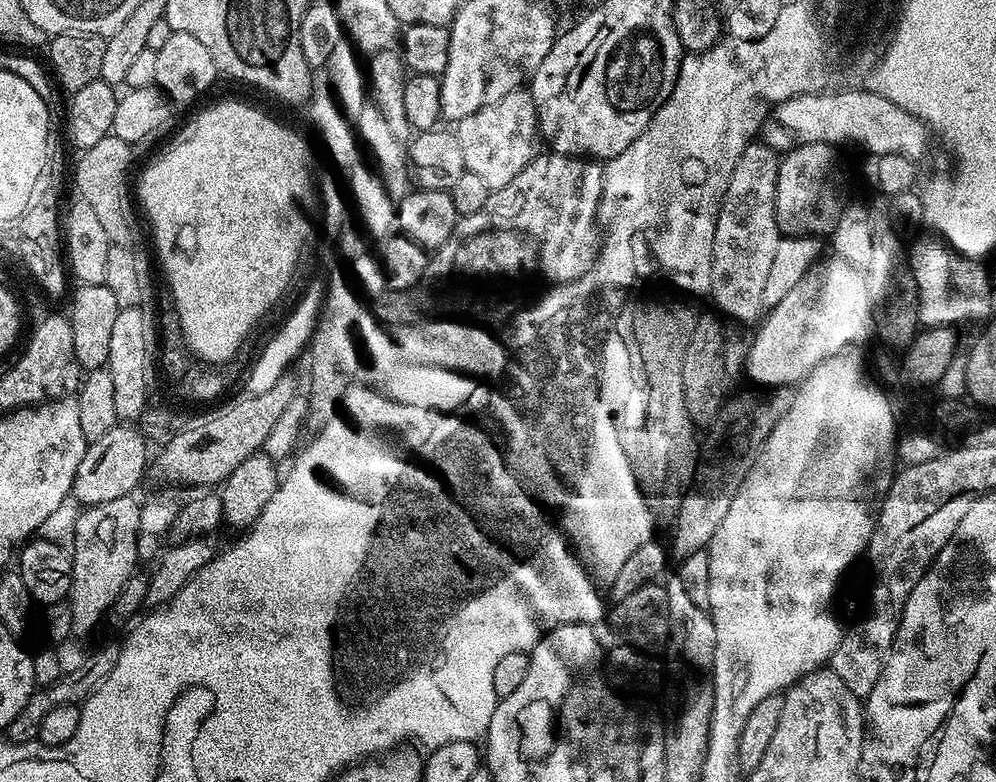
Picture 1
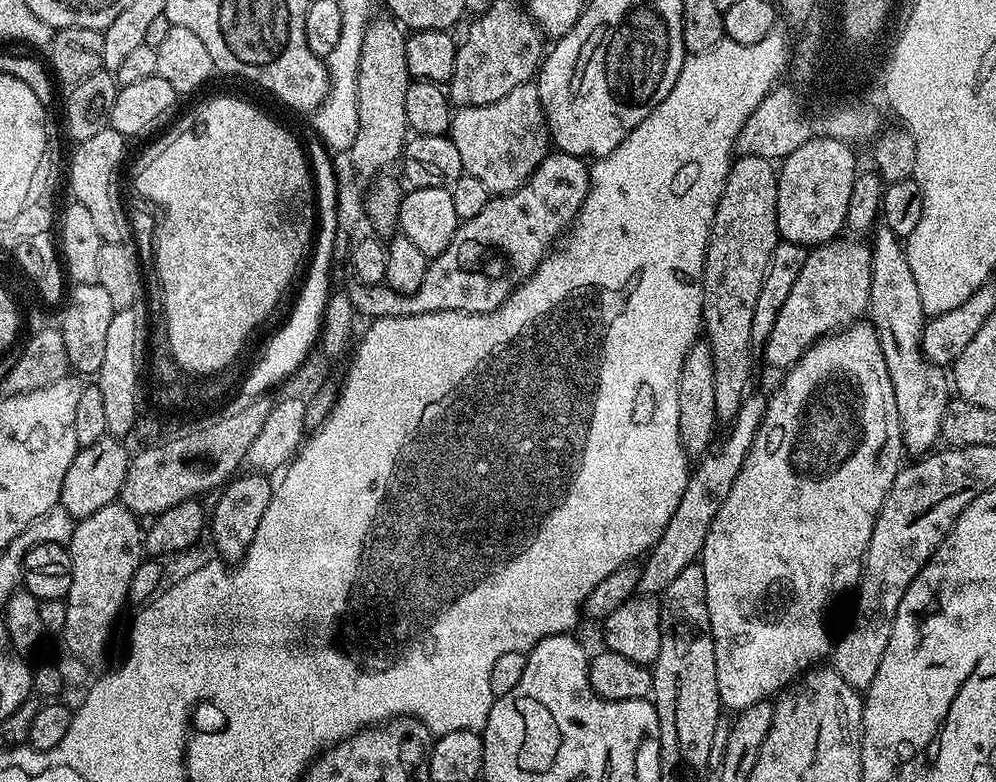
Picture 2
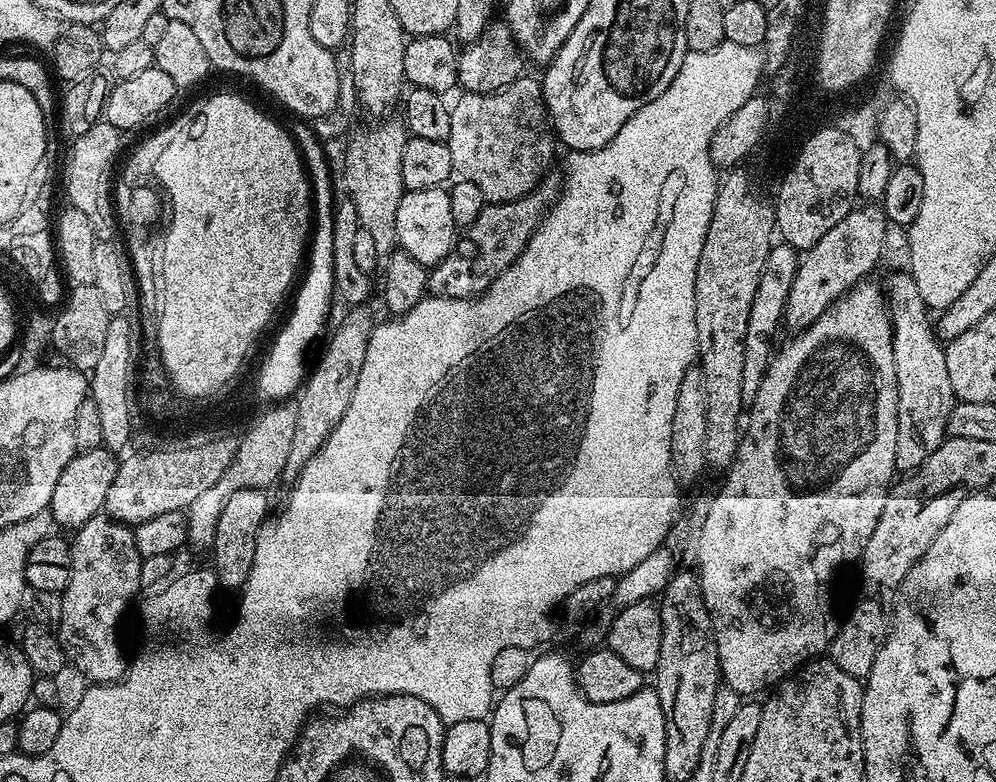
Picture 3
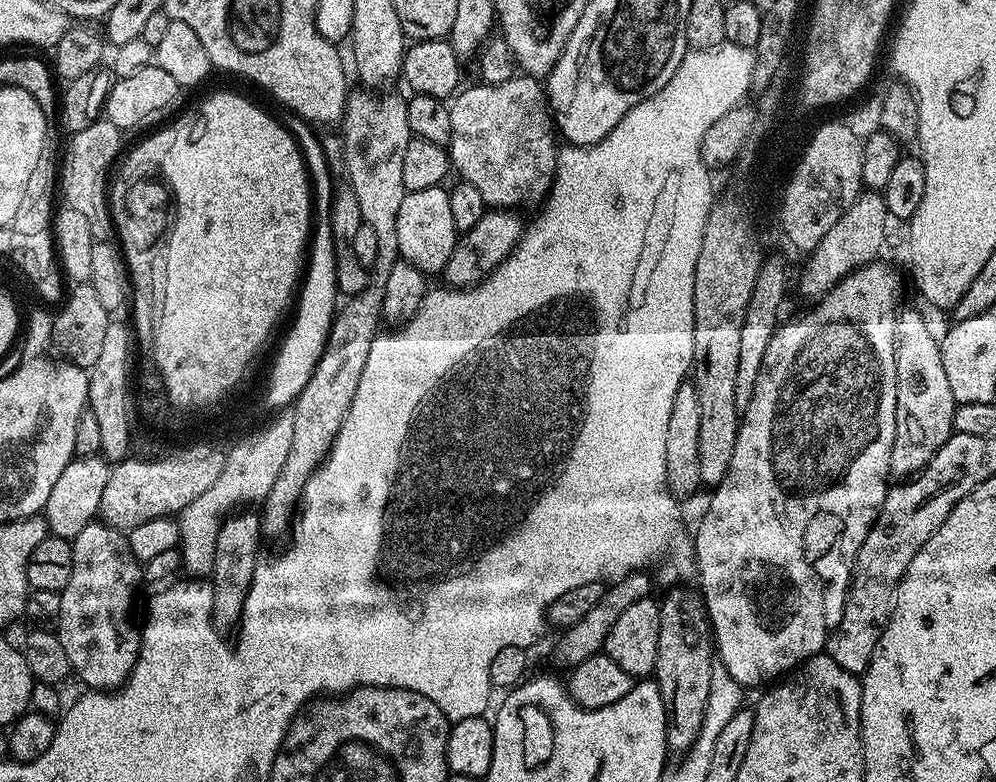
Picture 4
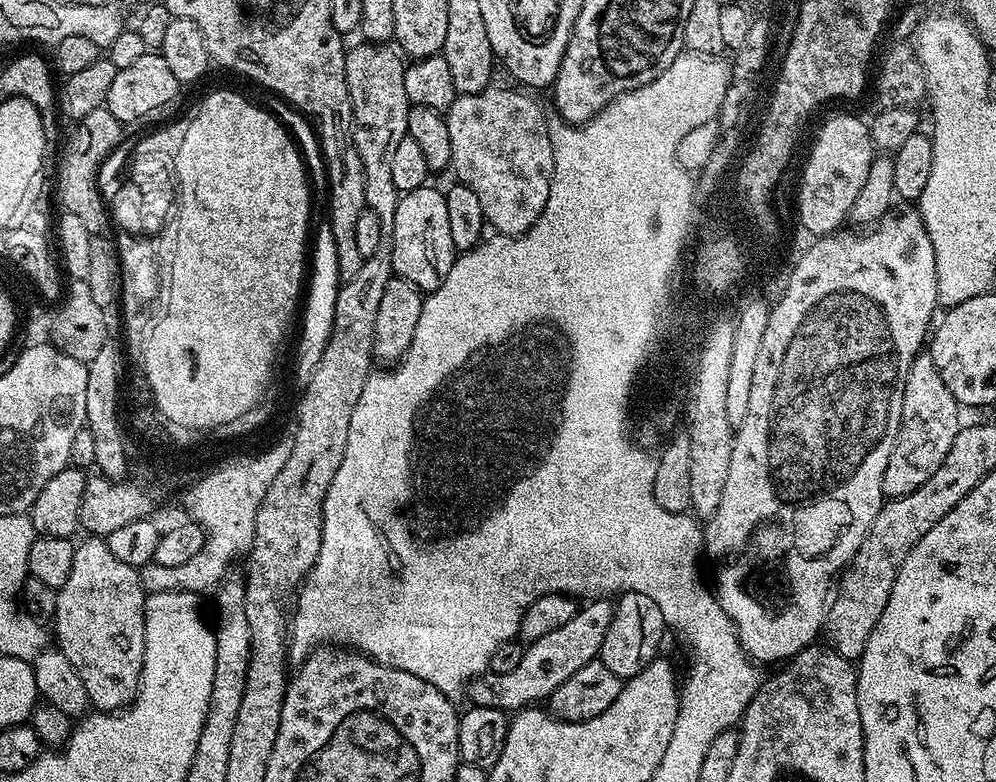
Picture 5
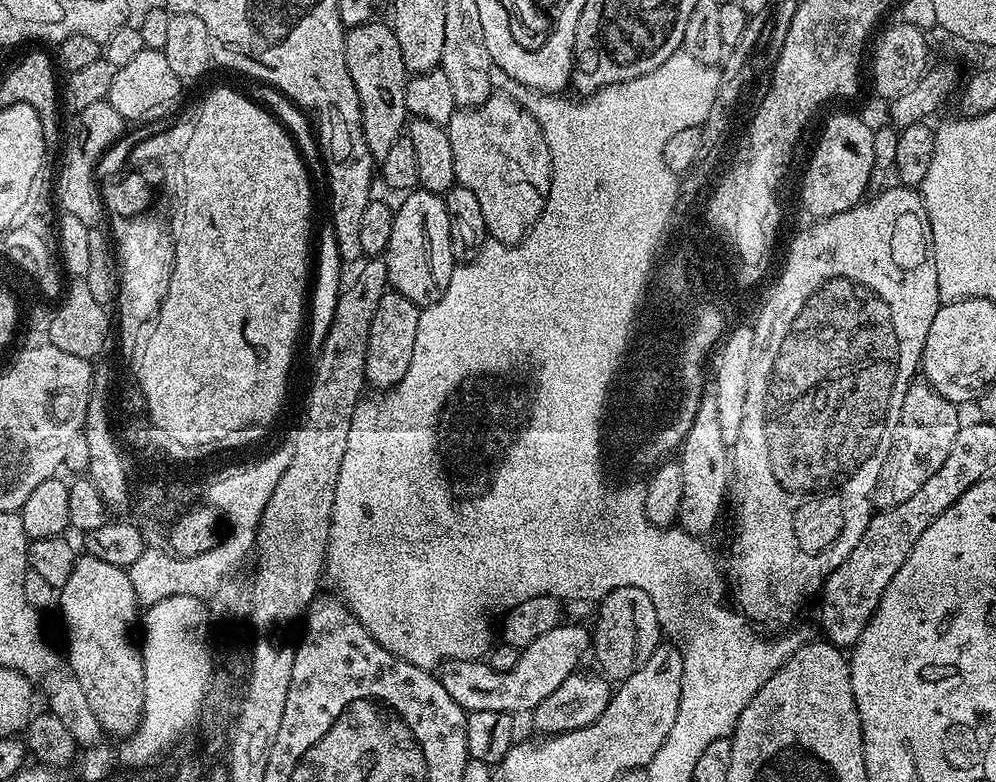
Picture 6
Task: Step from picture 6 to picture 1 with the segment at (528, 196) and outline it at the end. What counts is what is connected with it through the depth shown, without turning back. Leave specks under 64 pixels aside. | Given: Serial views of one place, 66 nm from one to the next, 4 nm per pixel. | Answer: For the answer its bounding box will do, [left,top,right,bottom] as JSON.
[454,90,542,190]

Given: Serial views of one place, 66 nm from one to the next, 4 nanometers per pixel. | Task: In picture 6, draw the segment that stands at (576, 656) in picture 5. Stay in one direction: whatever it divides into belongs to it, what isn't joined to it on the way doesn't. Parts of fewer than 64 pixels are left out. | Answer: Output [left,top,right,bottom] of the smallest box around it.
[438,624,590,714]

